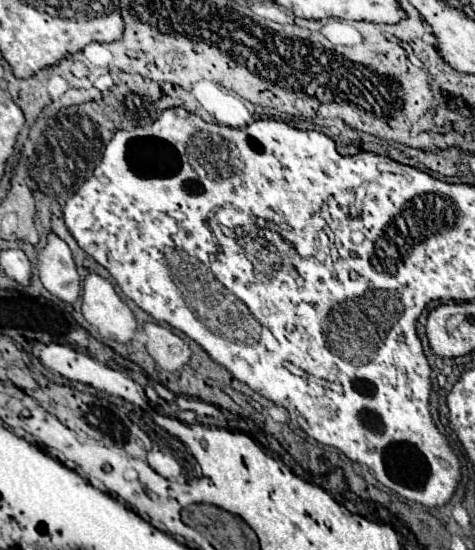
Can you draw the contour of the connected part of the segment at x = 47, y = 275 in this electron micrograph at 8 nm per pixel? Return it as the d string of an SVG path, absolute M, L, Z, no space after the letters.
M54 233L48 235L46 247L38 251L42 285L64 303L74 303L80 295L80 275L74 267L70 247Z

